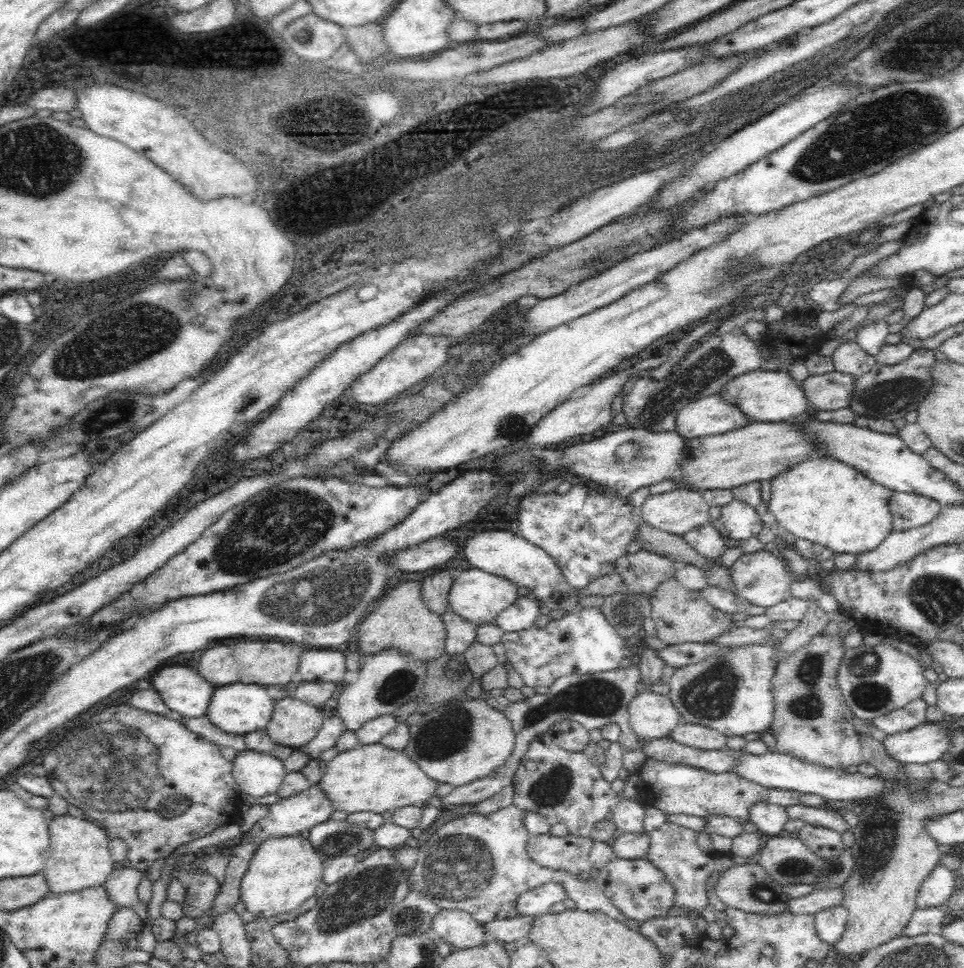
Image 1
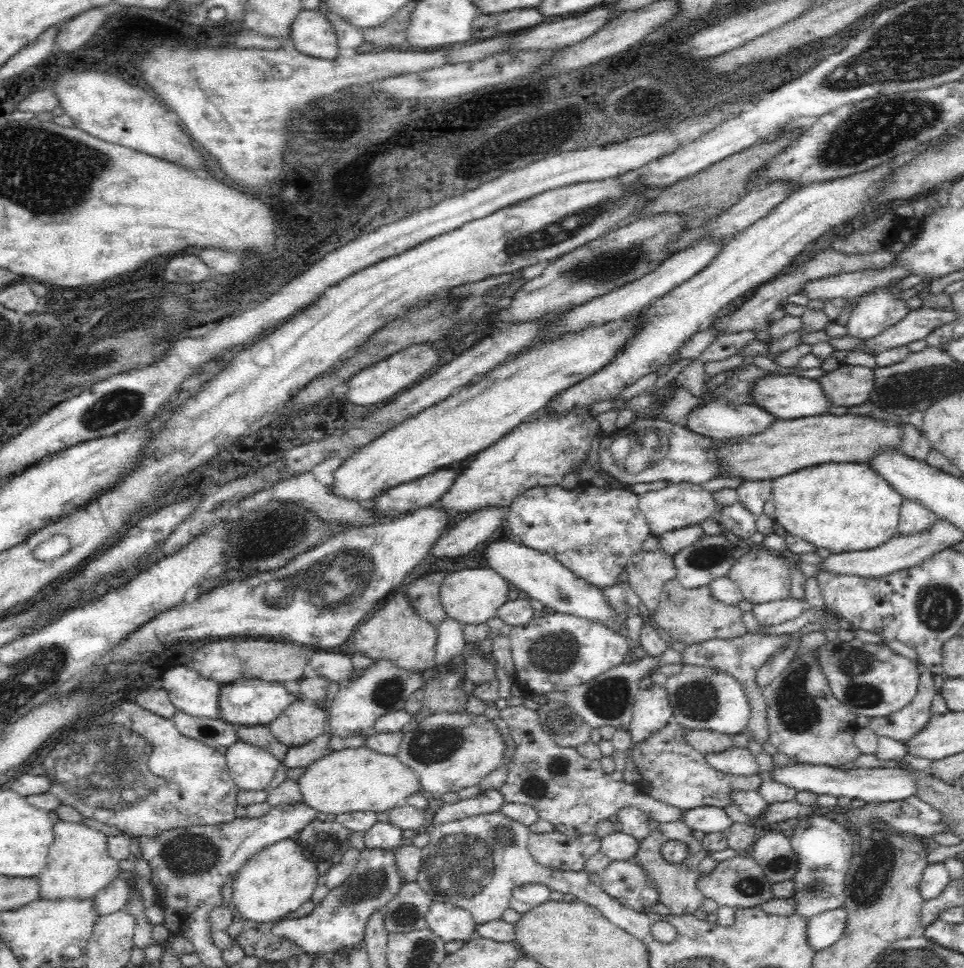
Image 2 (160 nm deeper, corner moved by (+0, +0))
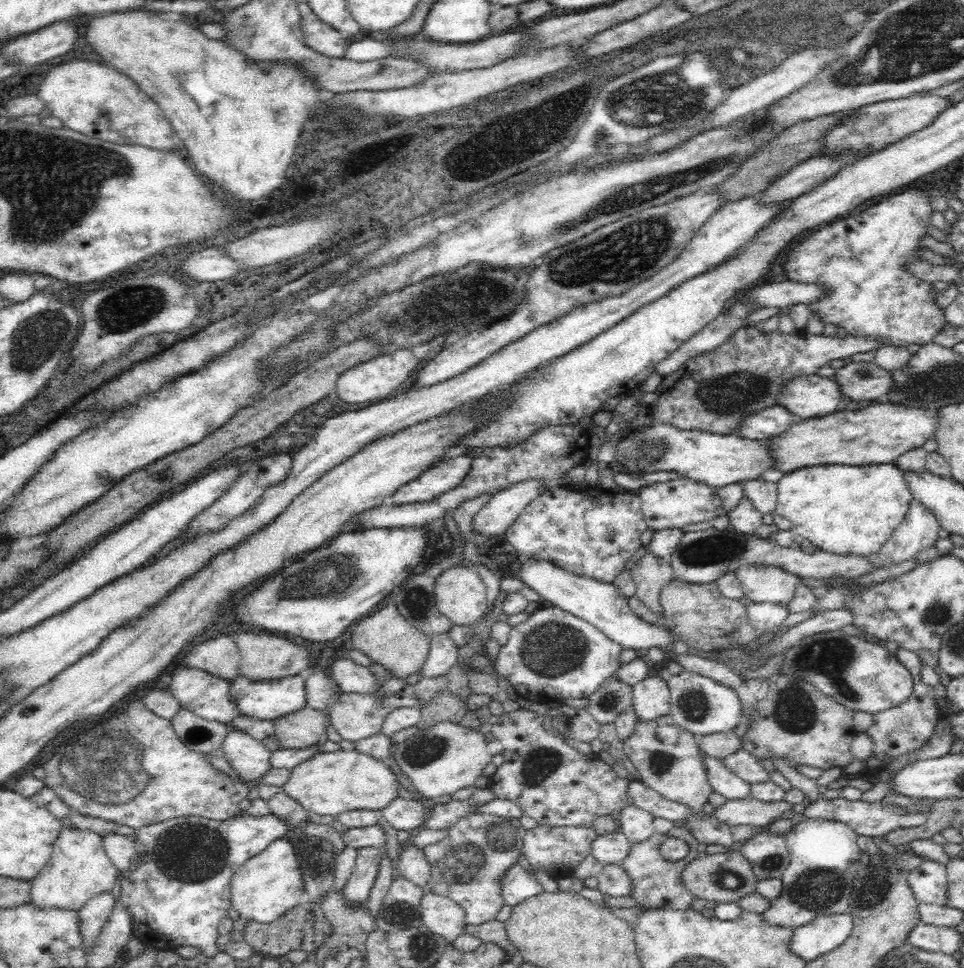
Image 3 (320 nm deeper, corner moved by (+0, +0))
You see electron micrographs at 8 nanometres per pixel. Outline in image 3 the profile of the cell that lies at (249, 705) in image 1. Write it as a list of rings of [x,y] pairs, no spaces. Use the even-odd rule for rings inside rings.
[[[300,674],[274,680],[250,680],[242,676],[232,680],[232,701],[236,703],[240,714],[260,720],[273,721],[306,707],[306,696],[306,680]]]

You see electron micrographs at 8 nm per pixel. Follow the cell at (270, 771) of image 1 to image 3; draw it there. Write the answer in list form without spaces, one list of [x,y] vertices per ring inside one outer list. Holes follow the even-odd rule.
[[[229,725],[221,749],[230,766],[243,778],[254,782],[270,770],[271,752],[247,732]]]

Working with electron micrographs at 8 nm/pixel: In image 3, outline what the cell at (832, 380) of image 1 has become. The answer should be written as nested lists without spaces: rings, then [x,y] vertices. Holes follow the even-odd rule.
[[[852,361],[837,369],[833,378],[841,386],[844,396],[863,403],[878,401],[894,388],[890,371],[874,361]]]

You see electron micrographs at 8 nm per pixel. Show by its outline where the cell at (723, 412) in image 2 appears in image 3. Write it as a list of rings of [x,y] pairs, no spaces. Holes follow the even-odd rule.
[[[778,404],[745,418],[739,426],[739,434],[744,438],[764,441],[784,433],[796,422],[798,418],[795,414]]]

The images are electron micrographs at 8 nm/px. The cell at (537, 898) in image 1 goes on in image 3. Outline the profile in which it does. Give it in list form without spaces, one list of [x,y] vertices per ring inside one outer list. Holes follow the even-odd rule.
[[[518,862],[512,864],[498,881],[504,904],[508,906],[516,906],[518,902],[543,891],[542,885],[536,881],[534,875],[530,875]]]

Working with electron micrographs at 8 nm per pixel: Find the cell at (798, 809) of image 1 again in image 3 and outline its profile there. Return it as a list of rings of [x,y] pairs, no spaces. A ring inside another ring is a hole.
[[[725,798],[724,804],[714,806],[712,814],[716,819],[724,822],[727,826],[736,827],[749,825],[752,827],[766,827],[775,819],[778,819],[782,812],[797,808],[782,800],[778,802],[762,802],[755,798]]]

